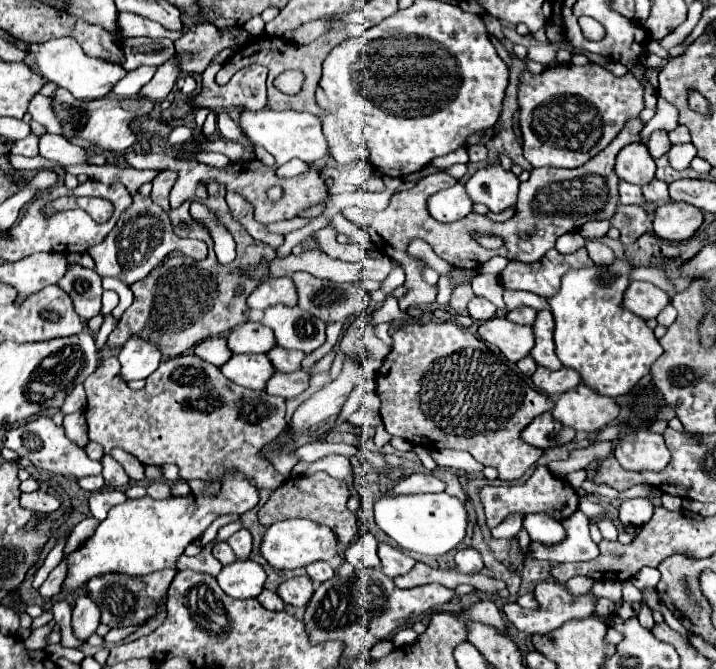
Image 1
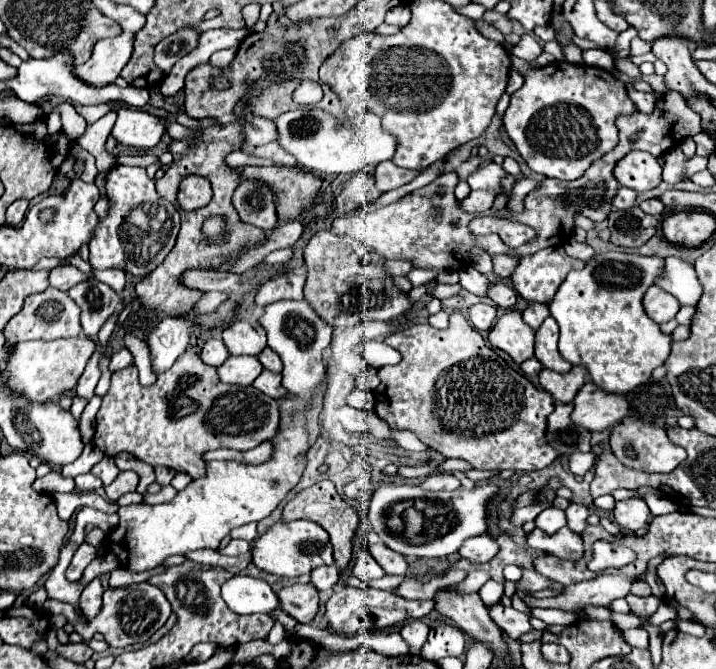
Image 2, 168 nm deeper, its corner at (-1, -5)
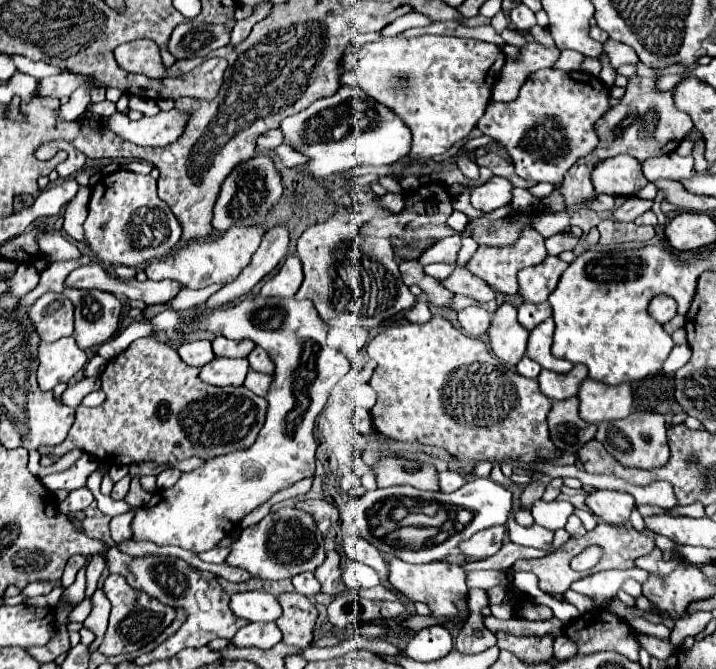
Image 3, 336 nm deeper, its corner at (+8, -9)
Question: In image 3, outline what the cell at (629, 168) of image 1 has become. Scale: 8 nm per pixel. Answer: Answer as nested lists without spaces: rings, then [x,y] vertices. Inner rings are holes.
[[[616,155],[594,167],[592,183],[596,193],[632,197],[648,183],[648,179],[642,173],[642,165],[634,157]]]

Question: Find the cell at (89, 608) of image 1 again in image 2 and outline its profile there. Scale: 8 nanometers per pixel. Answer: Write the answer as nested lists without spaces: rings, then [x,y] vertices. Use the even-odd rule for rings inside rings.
[[[95,577],[91,583],[85,585],[83,593],[81,593],[81,599],[79,599],[79,605],[83,609],[83,613],[87,617],[95,617],[101,609],[101,595],[103,595],[103,585],[101,585],[101,579]]]

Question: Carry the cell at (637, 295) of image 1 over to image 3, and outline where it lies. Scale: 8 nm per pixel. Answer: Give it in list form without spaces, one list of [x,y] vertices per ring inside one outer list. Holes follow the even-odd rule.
[[[656,295],[648,305],[648,313],[652,315],[652,319],[664,325],[676,315],[676,301],[668,295]]]

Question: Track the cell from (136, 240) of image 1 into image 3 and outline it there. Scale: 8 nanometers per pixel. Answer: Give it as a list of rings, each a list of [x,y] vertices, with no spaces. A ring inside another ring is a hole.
[[[118,169],[94,185],[88,217],[84,221],[84,237],[88,251],[98,263],[144,267],[172,253],[180,241],[180,231],[180,223],[170,207],[158,199],[156,179],[150,175]]]

